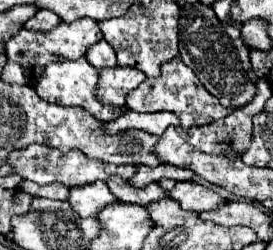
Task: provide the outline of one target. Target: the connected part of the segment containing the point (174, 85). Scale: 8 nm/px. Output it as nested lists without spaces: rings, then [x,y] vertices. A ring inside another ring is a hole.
[[[178,58],[162,64],[162,74],[158,78],[146,78],[134,92],[130,92],[126,106],[136,112],[162,112],[162,110],[174,112],[176,116],[180,116],[182,128],[210,124],[214,120],[226,118],[234,110],[234,108],[226,110],[218,100],[214,100],[214,96],[210,96],[202,88],[202,84],[196,80],[190,68],[186,68],[186,64],[182,64],[182,60]]]

